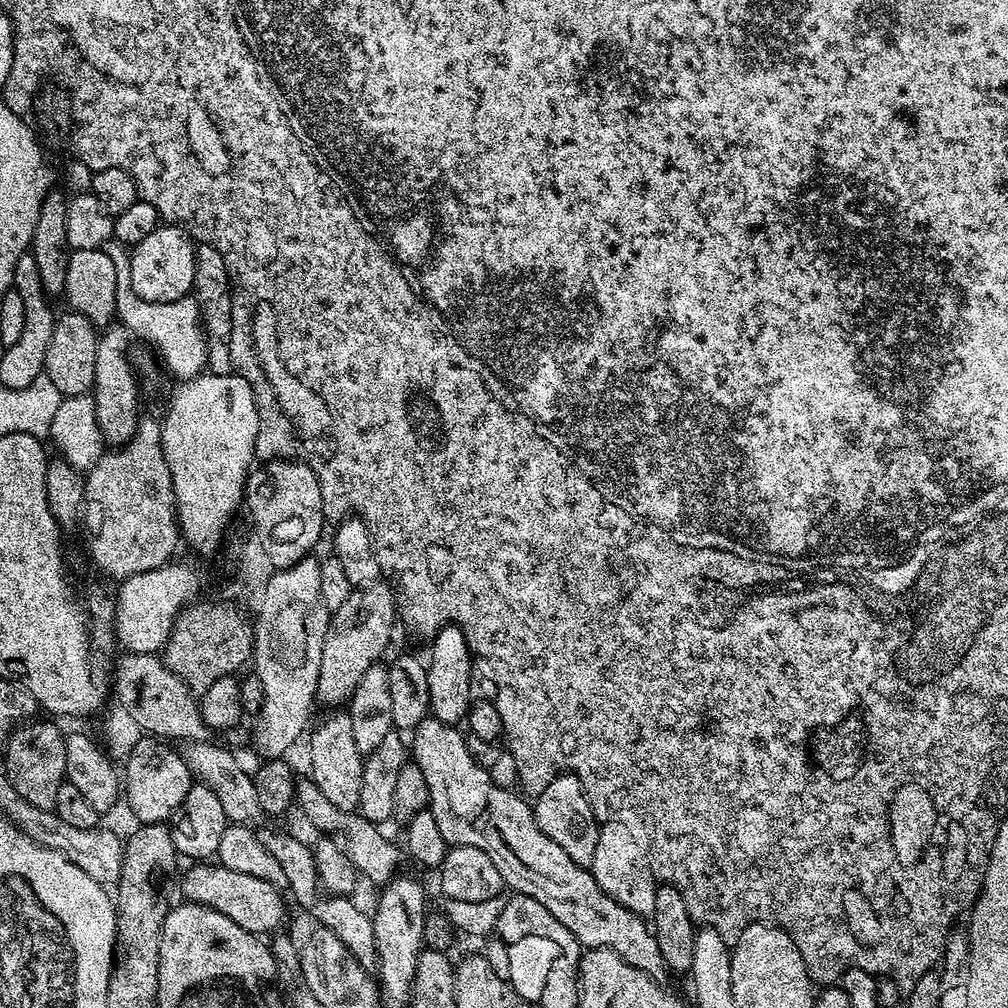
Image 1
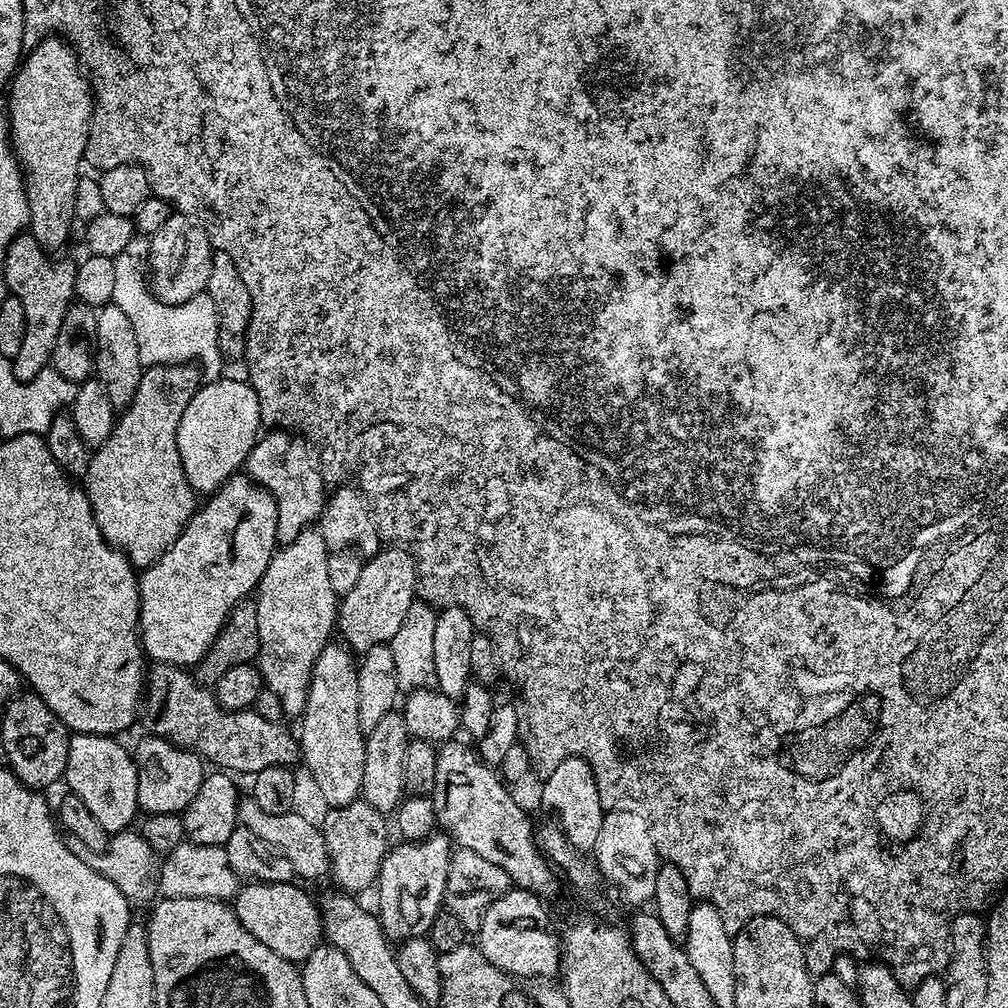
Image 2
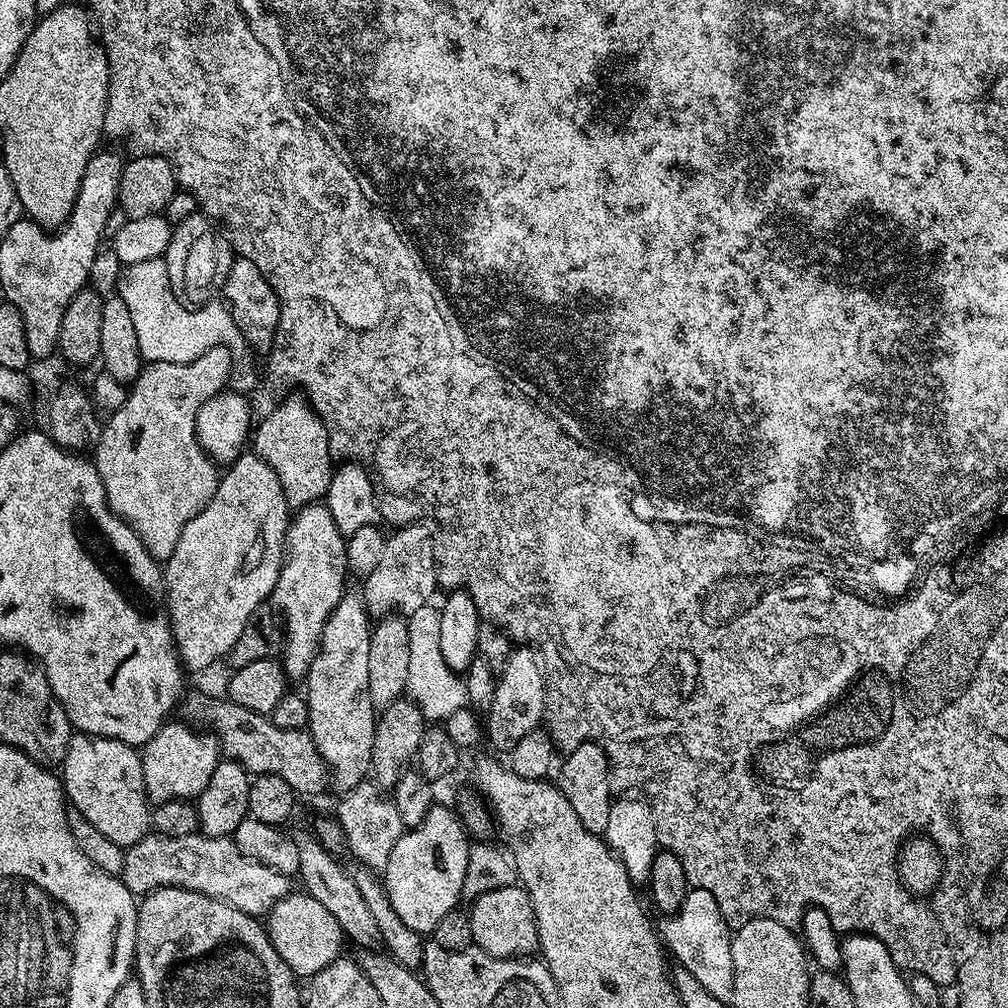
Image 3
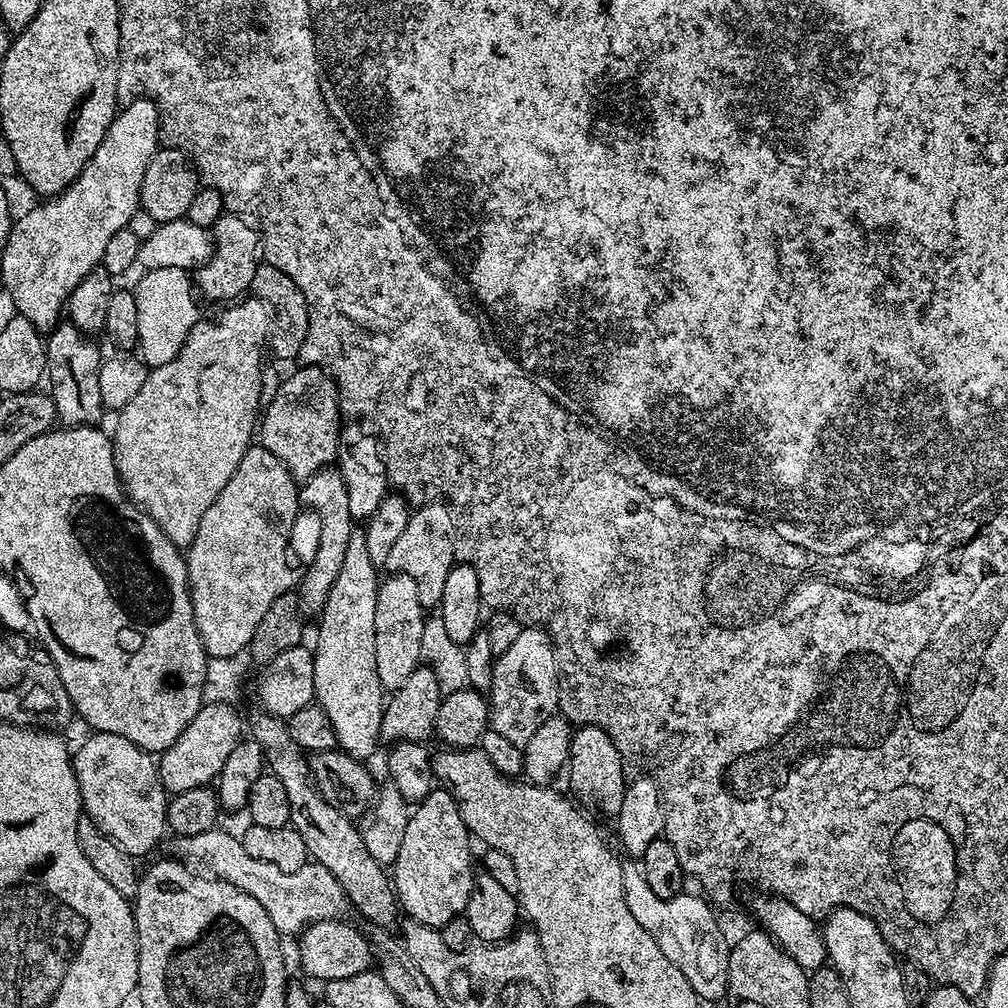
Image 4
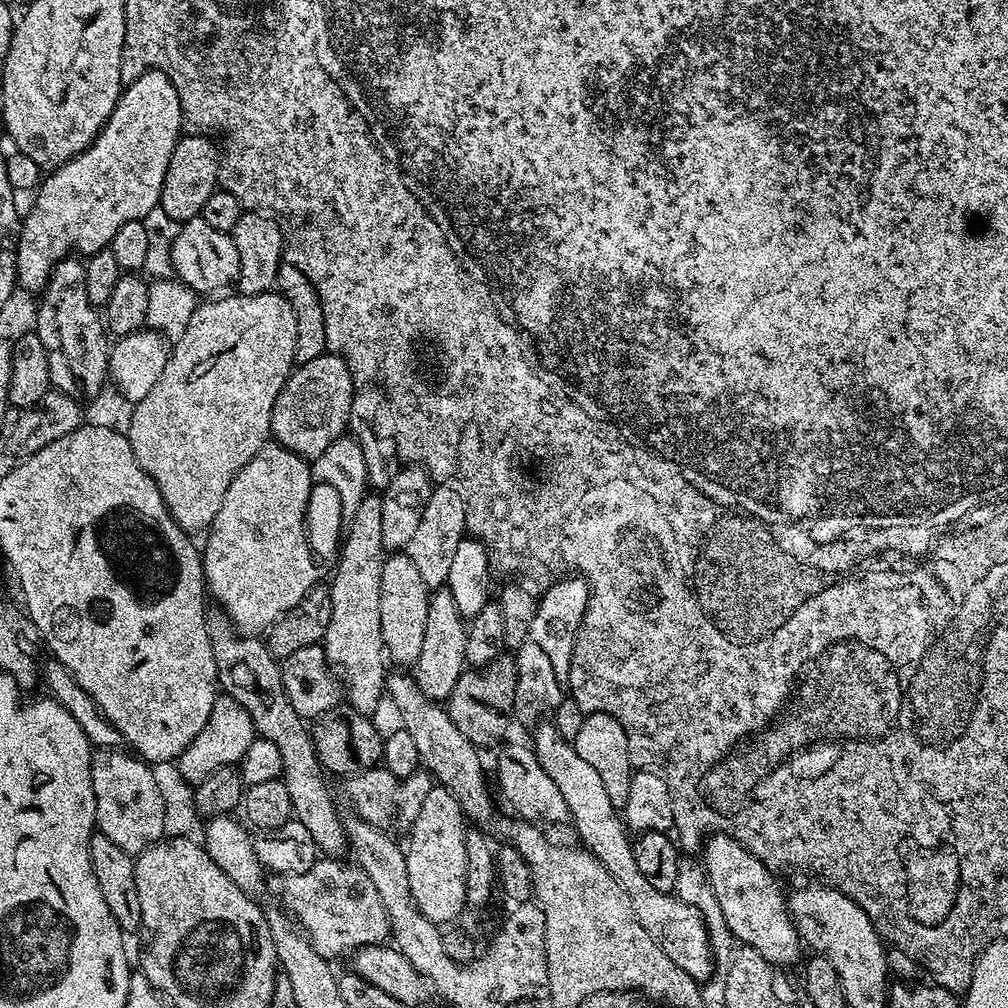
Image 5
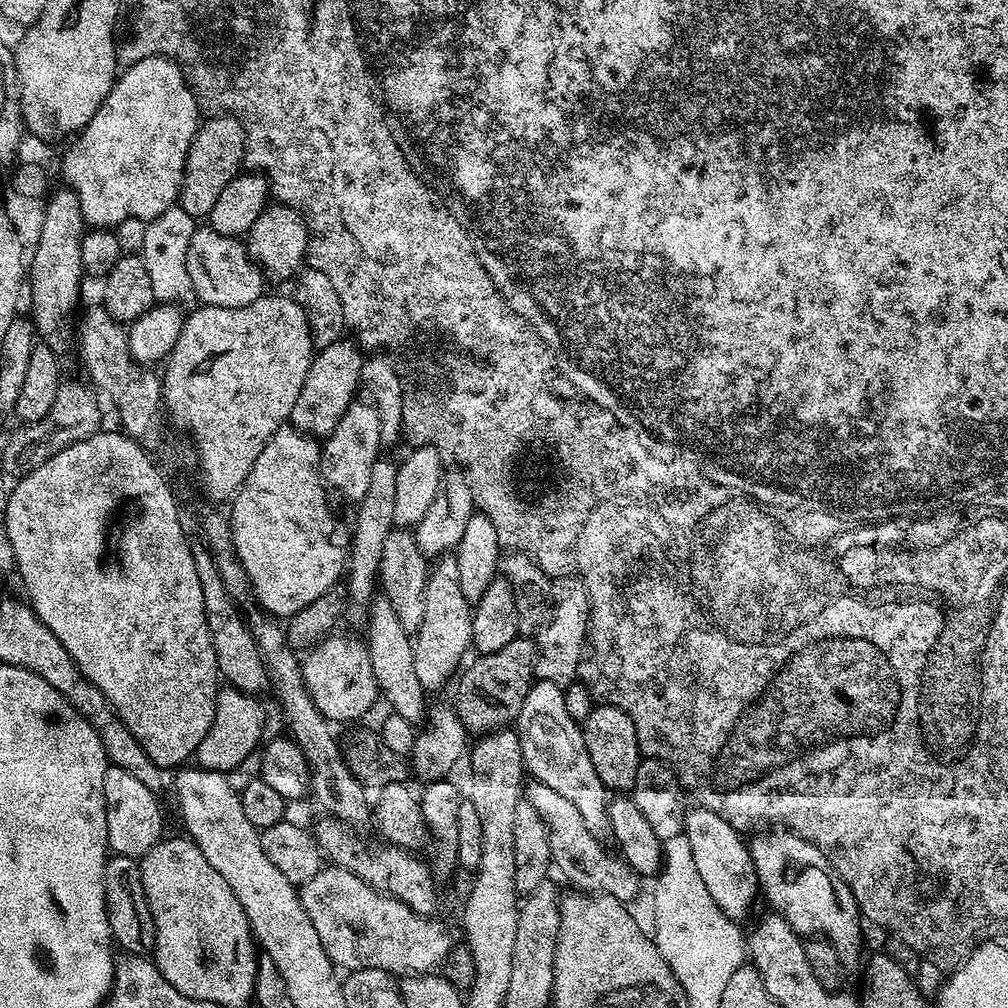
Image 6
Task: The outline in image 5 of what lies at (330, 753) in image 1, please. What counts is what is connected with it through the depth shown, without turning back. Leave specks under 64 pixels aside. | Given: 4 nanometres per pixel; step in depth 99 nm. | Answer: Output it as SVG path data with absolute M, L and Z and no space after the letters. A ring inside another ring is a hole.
M365 495L354 516L347 521L346 531L338 549L339 556L340 561L336 564L336 573L333 574L332 580L330 579L330 626L326 626L326 634L322 641L324 657L328 660L328 667L342 681L342 692L346 697L346 704L358 712L372 714L372 711L379 706L380 699L383 701L386 696L386 667L384 668L386 653L382 642L382 620L380 618L382 614L382 566L386 559L386 549L382 546L382 504L379 495Z

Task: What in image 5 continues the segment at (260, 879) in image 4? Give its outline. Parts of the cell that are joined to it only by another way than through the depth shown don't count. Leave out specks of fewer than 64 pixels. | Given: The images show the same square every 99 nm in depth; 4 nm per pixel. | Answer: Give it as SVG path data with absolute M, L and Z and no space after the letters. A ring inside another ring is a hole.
M320 858L306 874L286 876L279 881L287 915L299 925L316 953L329 962L371 944L383 944L390 936L386 910L378 890L374 890L374 882L355 863L340 862L336 858Z

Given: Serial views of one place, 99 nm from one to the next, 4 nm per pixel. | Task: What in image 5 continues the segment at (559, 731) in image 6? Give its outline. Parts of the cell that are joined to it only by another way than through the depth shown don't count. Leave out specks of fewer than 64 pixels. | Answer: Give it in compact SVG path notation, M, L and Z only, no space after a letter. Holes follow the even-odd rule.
M540 722L535 725L530 745L536 752L538 762L546 770L554 785L562 792L571 816L571 827L576 827L580 835L579 843L592 852L606 870L626 890L630 898L630 906L634 909L634 918L638 918L638 926L662 946L662 954L674 962L690 978L697 982L707 982L714 975L714 957L712 955L712 942L708 937L708 927L702 914L694 906L677 900L675 895L665 894L662 890L654 890L642 873L638 870L638 862L632 857L630 832L626 827L621 813L610 802L606 794L606 786L602 786L602 778L598 770L590 766L590 762L578 758L571 740L567 740L556 729L555 723Z

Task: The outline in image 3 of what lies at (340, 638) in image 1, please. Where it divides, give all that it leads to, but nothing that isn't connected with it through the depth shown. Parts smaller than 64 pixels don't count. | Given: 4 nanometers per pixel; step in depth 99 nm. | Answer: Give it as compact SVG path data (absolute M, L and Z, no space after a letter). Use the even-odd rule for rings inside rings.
M415 524L395 529L395 533L391 533L384 541L378 566L374 566L374 570L370 570L370 574L363 577L362 595L369 617L383 618L393 614L409 614L429 603L428 595L431 594L432 588L434 589L434 580L430 575L430 569L433 567L432 546L420 527L422 526Z

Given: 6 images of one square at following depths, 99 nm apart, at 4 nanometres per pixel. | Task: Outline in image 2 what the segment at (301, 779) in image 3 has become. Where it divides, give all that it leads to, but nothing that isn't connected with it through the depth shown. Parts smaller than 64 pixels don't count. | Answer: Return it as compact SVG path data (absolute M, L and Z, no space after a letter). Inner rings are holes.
M156 664L147 673L146 691L142 696L142 724L148 727L147 731L154 736L160 736L163 740L169 740L171 744L177 744L180 748L196 753L209 765L223 770L229 774L236 772L248 772L255 774L266 770L270 766L282 766L287 768L297 763L300 756L300 746L295 735L292 736L283 728L283 723L266 721L254 710L243 712L228 712L218 701L215 691L205 686L196 679L191 671L176 668L173 664Z

